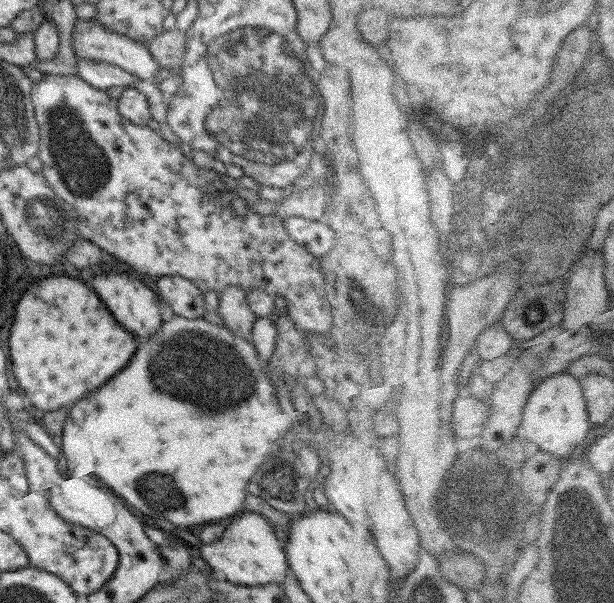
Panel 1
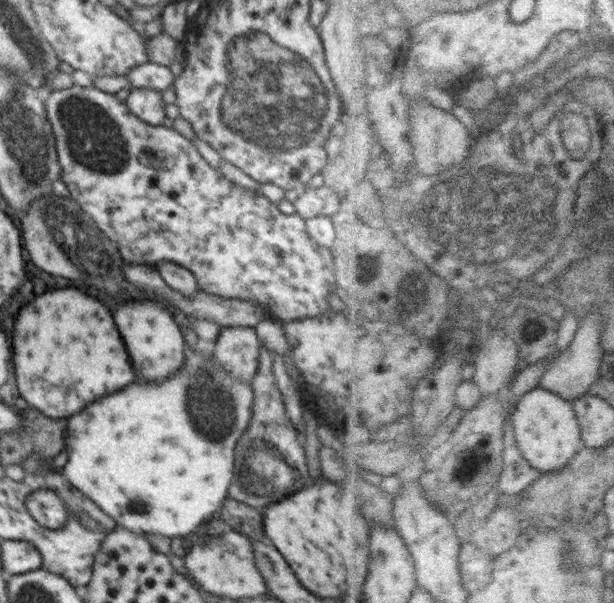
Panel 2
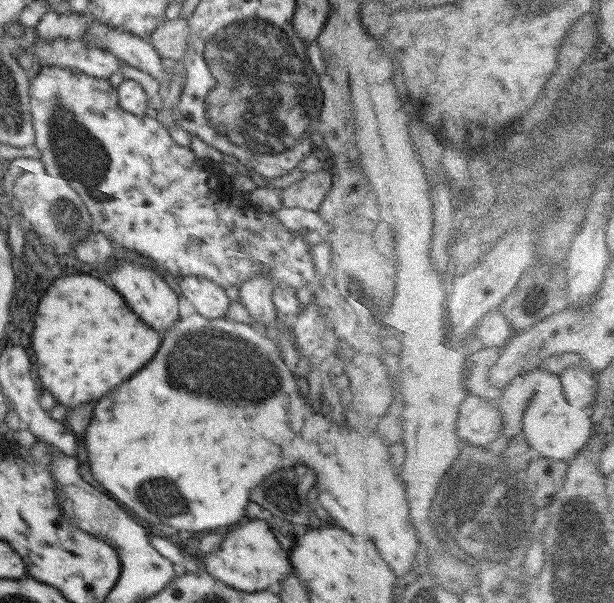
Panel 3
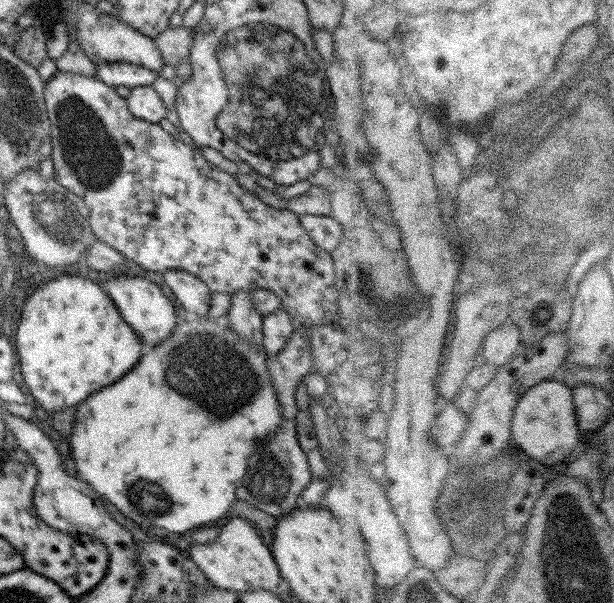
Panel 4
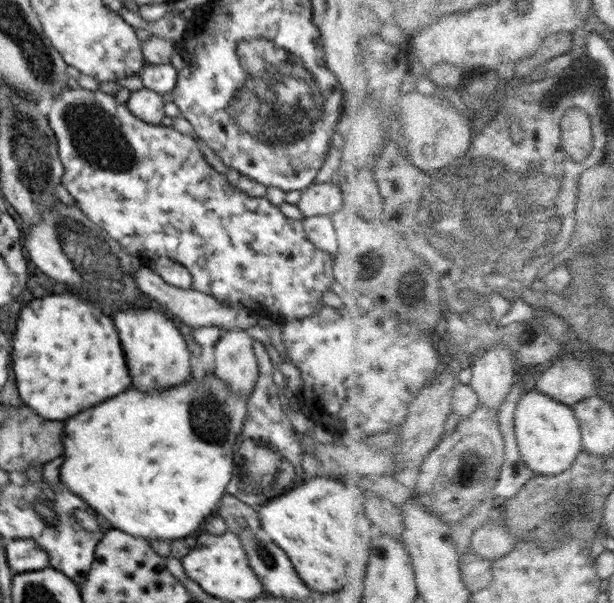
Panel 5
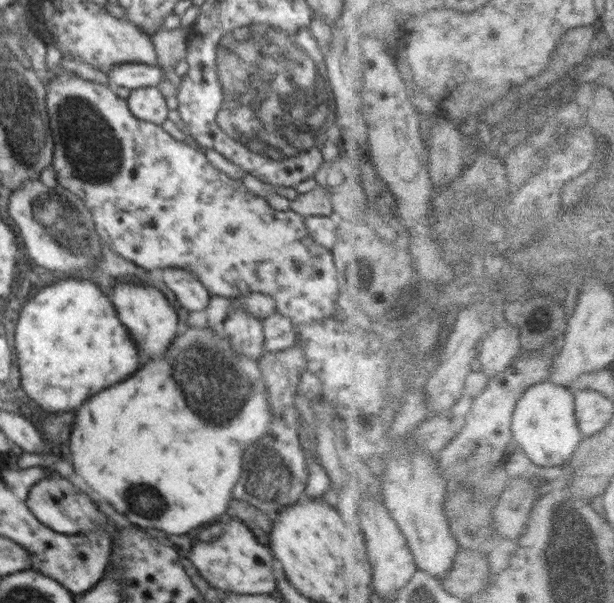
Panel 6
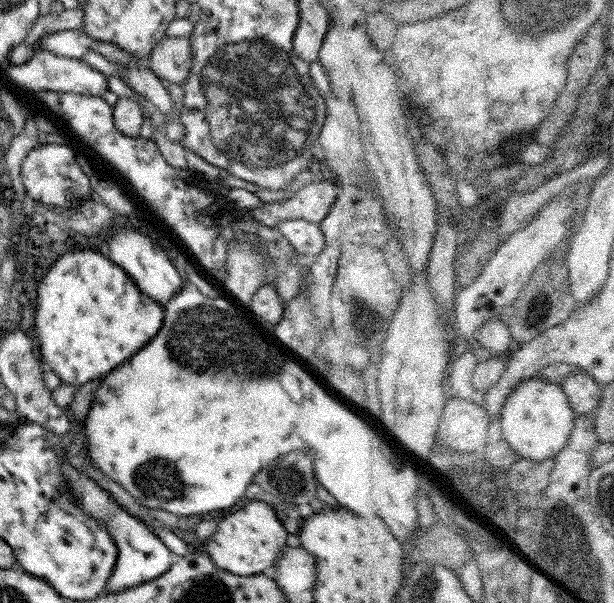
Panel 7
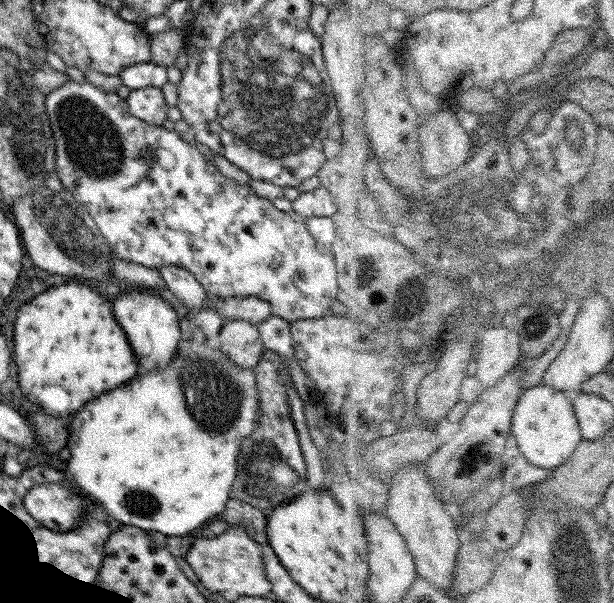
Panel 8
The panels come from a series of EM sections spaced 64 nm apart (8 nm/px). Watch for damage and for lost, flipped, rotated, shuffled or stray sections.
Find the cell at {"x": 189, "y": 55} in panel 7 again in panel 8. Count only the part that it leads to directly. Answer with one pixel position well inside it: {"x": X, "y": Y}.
{"x": 165, "y": 48}

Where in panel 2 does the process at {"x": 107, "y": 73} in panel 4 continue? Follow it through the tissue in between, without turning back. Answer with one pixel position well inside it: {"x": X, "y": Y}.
{"x": 158, "y": 77}

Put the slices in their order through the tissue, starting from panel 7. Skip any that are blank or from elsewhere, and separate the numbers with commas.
7, 3, 1, 4, 6, 8, 2, 5

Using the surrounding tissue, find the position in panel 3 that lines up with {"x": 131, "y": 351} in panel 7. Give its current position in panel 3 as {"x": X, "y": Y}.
{"x": 129, "y": 370}

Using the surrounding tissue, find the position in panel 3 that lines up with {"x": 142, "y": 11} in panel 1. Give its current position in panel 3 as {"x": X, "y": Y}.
{"x": 141, "y": 2}

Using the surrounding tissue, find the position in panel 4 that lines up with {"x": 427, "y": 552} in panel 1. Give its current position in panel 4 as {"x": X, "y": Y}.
{"x": 417, "y": 556}

